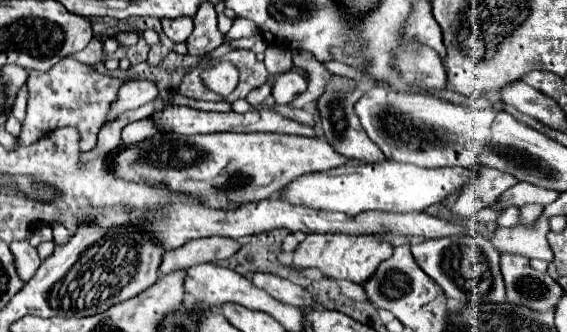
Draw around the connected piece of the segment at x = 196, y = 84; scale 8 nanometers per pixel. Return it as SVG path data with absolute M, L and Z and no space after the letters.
M199 65L186 74L186 78L180 86L182 94L186 94L190 98L198 98L198 100L222 100L222 96L218 96L216 92L212 92L204 86L204 82L202 82L203 69L203 66Z

